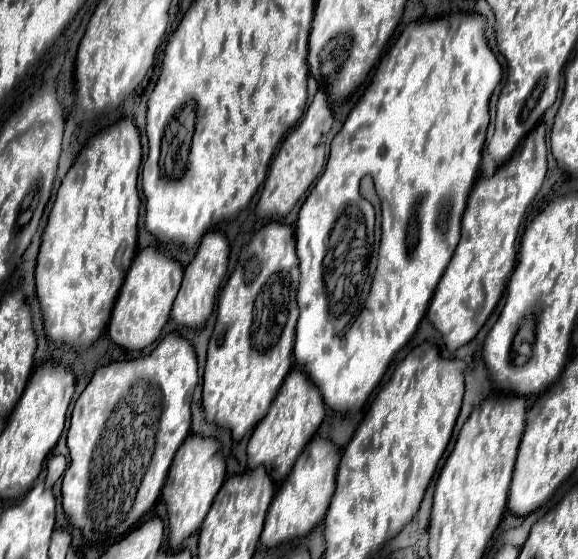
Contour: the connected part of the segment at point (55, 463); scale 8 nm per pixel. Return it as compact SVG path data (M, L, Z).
M53 455L49 461L47 461L47 487L53 487L53 483L65 473L67 469L67 459L63 455Z

